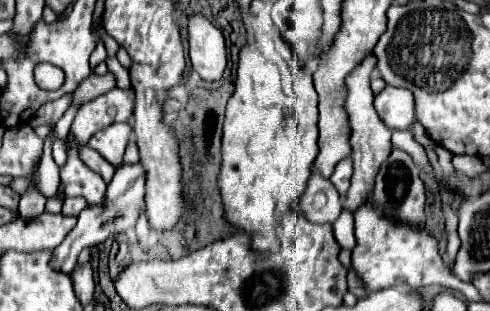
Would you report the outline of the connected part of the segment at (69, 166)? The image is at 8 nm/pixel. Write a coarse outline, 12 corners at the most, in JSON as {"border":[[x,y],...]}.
{"border":[[70,133],[68,161],[60,181],[68,197],[100,203],[104,179],[78,157],[80,147]]}

